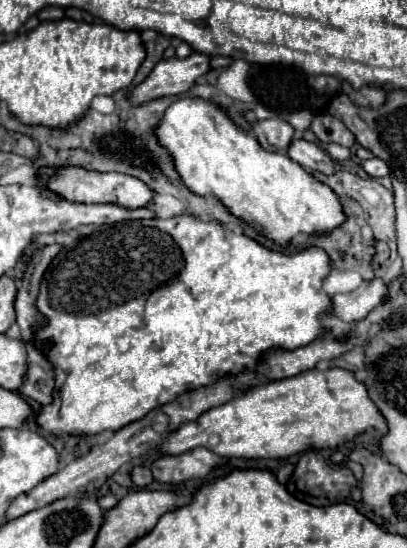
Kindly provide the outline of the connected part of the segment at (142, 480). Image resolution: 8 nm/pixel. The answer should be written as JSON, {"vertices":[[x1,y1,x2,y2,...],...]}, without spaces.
{"vertices":[[136,467,136,469,132,471,132,479,134,479,134,483,136,483,138,487,146,487,146,485,150,485,150,483,154,481,150,467,148,467,148,469,146,469,146,467]]}

